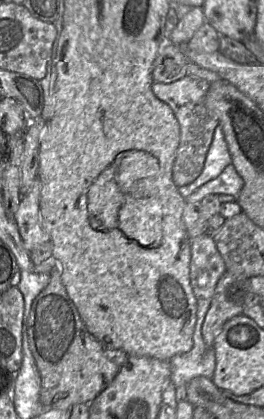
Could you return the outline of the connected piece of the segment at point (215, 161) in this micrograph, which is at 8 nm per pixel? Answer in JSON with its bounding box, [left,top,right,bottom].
[178,124,231,199]

